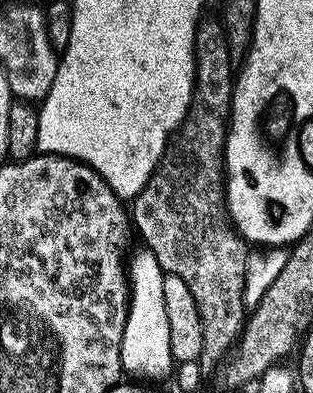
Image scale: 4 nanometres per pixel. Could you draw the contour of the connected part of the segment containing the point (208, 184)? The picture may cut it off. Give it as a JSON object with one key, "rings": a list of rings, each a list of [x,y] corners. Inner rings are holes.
{"rings":[[[203,20],[196,31],[196,89],[192,94],[192,106],[188,118],[178,132],[171,138],[168,150],[154,171],[150,183],[137,195],[130,209],[135,232],[140,232],[143,244],[158,259],[169,277],[182,279],[194,295],[198,315],[204,332],[205,362],[215,357],[224,357],[235,350],[244,336],[246,306],[244,288],[246,287],[247,263],[250,246],[236,231],[232,218],[228,215],[226,204],[226,178],[224,175],[224,147],[230,132],[232,95],[235,89],[236,67],[233,67],[234,54],[229,47],[224,26],[219,21]]]}

